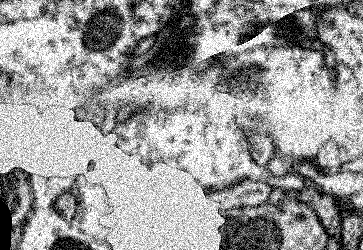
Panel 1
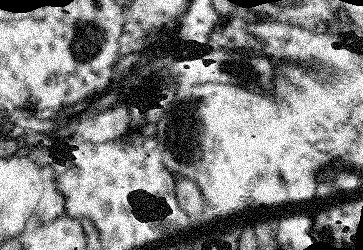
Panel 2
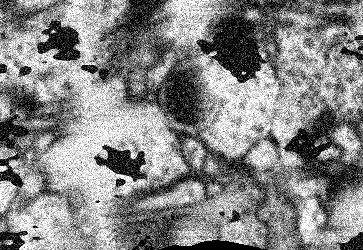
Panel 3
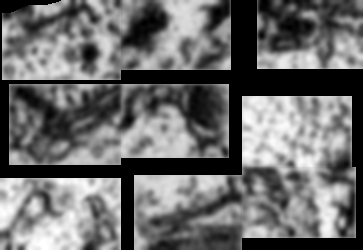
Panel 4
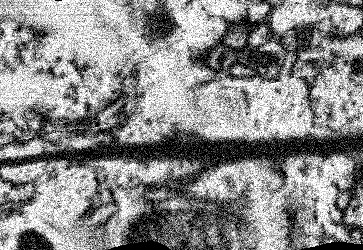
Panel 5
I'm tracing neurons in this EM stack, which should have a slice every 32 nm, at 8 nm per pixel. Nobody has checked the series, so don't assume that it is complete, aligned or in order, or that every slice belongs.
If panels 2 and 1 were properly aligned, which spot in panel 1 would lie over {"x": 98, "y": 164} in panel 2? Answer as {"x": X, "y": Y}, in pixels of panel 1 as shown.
{"x": 173, "y": 134}

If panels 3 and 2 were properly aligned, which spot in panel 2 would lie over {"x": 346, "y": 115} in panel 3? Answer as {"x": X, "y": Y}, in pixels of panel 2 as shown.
{"x": 357, "y": 165}

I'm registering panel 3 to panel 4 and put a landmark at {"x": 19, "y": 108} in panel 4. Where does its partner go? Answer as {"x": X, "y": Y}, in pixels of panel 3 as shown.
{"x": 0, "y": 103}

